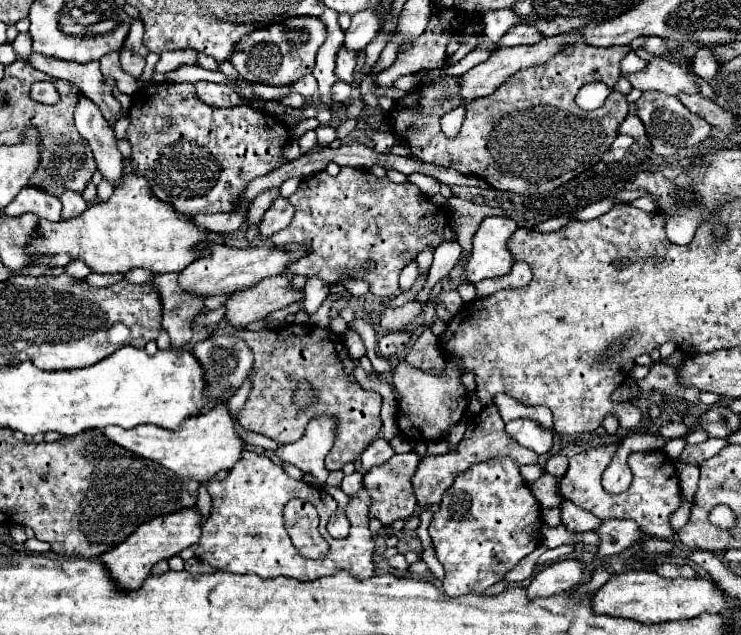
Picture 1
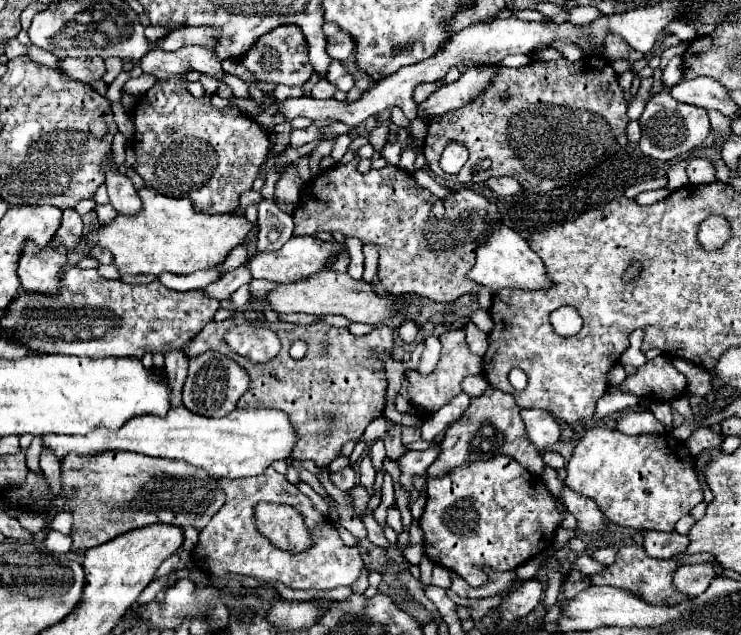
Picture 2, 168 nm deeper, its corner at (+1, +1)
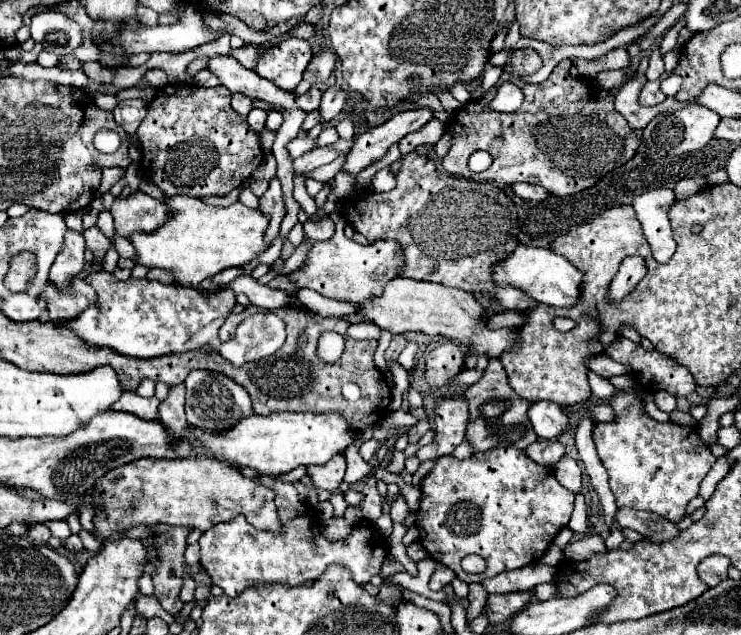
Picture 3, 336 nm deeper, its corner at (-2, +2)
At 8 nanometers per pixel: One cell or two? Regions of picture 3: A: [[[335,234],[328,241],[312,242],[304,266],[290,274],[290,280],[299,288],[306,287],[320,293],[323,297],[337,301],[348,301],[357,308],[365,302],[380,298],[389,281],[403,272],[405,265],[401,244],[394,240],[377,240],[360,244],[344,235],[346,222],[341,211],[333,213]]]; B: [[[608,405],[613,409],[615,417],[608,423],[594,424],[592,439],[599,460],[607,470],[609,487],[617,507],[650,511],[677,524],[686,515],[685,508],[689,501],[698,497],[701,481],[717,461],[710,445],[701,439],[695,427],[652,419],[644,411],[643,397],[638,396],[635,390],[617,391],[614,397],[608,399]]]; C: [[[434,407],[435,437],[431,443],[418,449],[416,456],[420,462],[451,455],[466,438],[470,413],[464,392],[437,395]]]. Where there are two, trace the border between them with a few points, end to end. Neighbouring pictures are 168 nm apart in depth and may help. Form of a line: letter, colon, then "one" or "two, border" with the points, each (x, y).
A: one
B: one
C: one

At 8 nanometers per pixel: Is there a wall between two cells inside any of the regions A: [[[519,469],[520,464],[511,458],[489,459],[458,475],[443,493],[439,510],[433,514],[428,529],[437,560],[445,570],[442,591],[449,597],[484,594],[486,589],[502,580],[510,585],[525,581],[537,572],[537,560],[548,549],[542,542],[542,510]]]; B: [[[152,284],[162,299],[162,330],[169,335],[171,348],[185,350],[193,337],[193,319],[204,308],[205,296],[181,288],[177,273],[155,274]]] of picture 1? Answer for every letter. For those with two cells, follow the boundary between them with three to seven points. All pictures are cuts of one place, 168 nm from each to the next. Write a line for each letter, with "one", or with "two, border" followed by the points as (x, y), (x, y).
A: two, border (542, 542), (512, 568), (503, 579)
B: one

